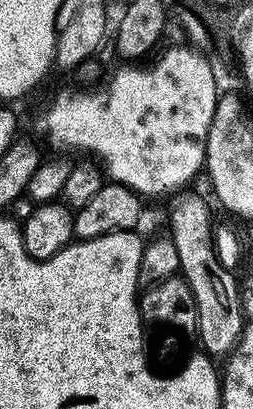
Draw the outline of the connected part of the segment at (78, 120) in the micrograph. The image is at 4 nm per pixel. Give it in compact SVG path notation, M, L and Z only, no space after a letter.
M192 46L169 48L154 64L140 68L141 64L129 62L117 68L106 84L84 92L81 88L61 88L49 100L45 113L37 120L41 136L57 152L90 152L104 175L114 184L122 184L142 198L176 194L205 168L207 134L215 118L219 99L217 80L204 51Z

